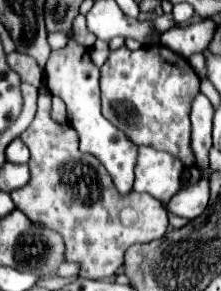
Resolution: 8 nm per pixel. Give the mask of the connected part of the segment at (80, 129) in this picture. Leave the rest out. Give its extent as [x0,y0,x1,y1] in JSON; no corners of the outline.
[45,33,137,195]

